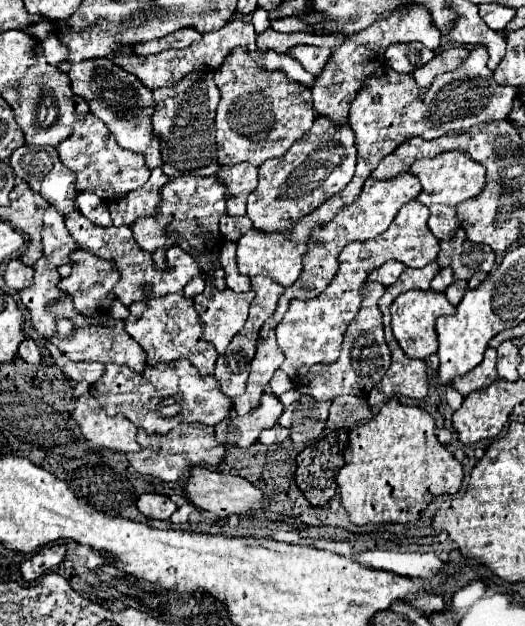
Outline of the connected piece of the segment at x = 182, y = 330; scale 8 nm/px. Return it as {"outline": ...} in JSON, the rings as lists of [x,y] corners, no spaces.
{"outline":[[[171,293],[171,297],[147,297],[147,301],[129,305],[129,311],[131,315],[125,319],[125,331],[149,353],[149,365],[189,359],[203,377],[213,373],[219,353],[215,353],[215,347],[209,341],[201,339],[203,323],[199,321],[193,301],[183,293]]]}

